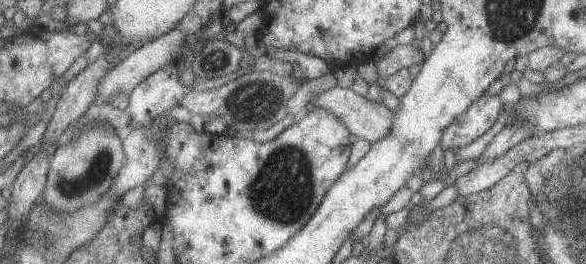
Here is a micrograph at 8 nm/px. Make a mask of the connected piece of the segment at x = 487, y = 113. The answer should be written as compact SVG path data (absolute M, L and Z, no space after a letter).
M481 95L443 131L441 150L455 150L470 144L495 123L501 111L502 104L498 95Z

